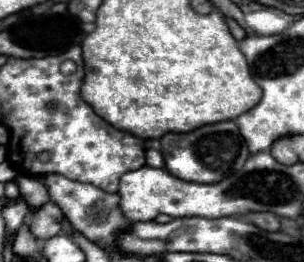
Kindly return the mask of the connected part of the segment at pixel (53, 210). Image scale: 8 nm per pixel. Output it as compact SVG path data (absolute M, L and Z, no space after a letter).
M54 202L44 204L40 210L34 210L28 216L30 230L40 240L48 240L48 238L56 236L62 230L62 220L64 220L64 214L62 214L60 206Z

